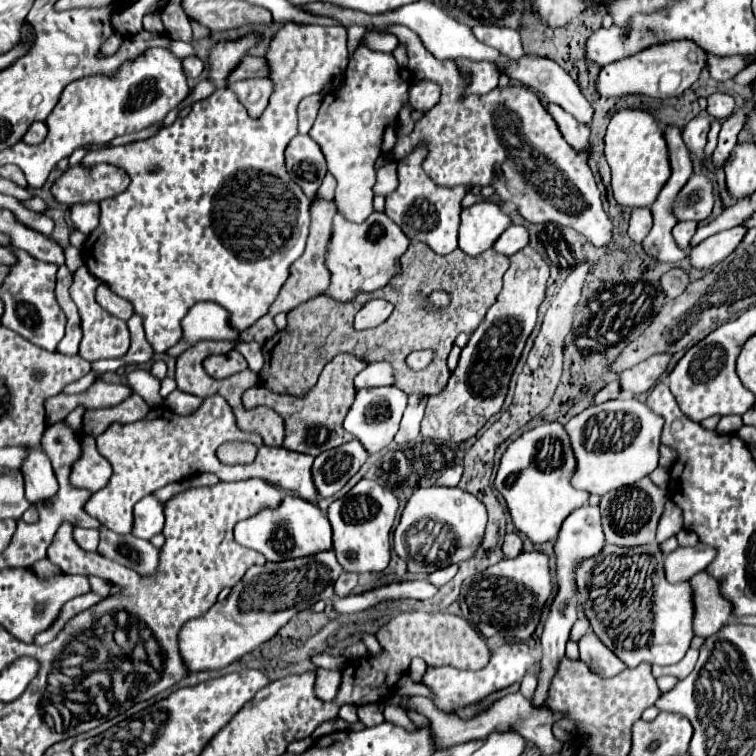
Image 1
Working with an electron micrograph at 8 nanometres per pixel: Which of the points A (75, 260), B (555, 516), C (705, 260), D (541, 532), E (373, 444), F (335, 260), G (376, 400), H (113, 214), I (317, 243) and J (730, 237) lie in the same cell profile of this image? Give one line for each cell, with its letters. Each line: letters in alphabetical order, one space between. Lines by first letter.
A
B D
C J
E G
F
H
I

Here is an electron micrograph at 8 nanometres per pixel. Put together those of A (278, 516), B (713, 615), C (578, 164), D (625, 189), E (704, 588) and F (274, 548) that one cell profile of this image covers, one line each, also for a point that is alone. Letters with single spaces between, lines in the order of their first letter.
A F
B E
C
D

